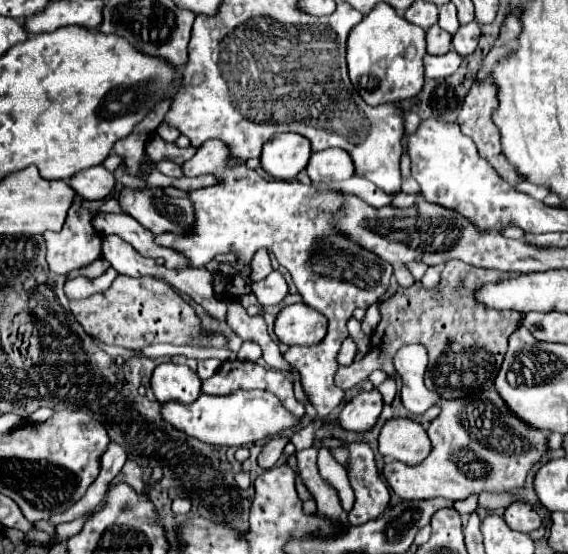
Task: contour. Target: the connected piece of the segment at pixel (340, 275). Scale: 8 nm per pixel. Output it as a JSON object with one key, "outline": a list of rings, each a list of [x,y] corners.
{"outline":[[[217,139],[205,141],[197,149],[195,157],[183,165],[183,171],[187,177],[213,173],[221,177],[221,181],[213,187],[187,191],[187,199],[195,211],[195,221],[187,235],[175,235],[167,231],[157,235],[155,241],[163,243],[163,247],[175,247],[175,251],[183,251],[183,255],[191,259],[193,267],[205,267],[205,263],[223,253],[235,253],[241,265],[249,265],[255,251],[265,247],[267,251],[273,251],[279,265],[291,273],[303,303],[321,311],[329,319],[329,331],[319,345],[289,347],[289,351],[283,355],[287,363],[299,371],[301,387],[317,409],[317,419],[297,430],[290,439],[296,452],[309,448],[314,443],[316,431],[323,425],[321,419],[327,417],[345,395],[339,387],[335,387],[333,375],[337,373],[337,351],[349,335],[345,327],[347,319],[353,315],[355,307],[367,309],[385,295],[387,263],[377,255],[355,247],[355,243],[339,239],[339,235],[331,231],[331,215],[339,211],[339,199],[343,199],[343,193],[315,191],[297,179],[263,179],[245,165],[227,167],[227,145],[219,143]]]}

